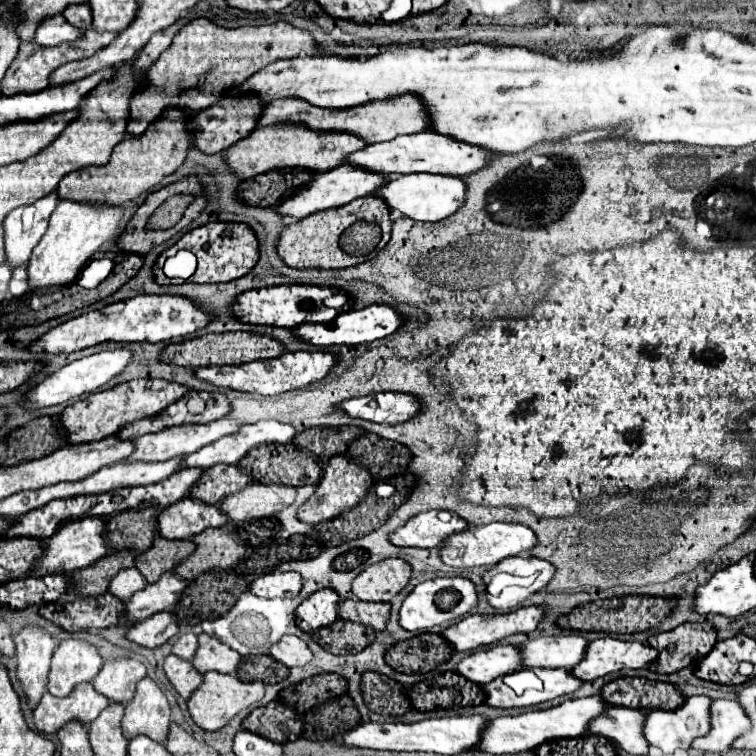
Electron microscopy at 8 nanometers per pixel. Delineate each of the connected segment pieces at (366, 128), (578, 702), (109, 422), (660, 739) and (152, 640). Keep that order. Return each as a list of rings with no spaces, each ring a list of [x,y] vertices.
[[[402,95],[396,99],[376,101],[376,103],[344,109],[344,111],[320,109],[302,99],[276,99],[274,103],[264,105],[258,119],[258,125],[274,125],[274,123],[304,123],[312,131],[342,131],[358,139],[364,139],[366,143],[380,143],[380,141],[390,141],[404,133],[424,131],[430,123],[430,117],[416,95]]]
[[[592,695],[586,699],[570,699],[550,709],[540,711],[526,711],[516,717],[496,717],[486,723],[486,731],[482,731],[482,743],[478,743],[478,751],[492,753],[492,755],[504,755],[504,753],[522,753],[536,749],[538,745],[552,741],[552,739],[566,739],[566,737],[580,737],[586,733],[588,723],[594,719],[594,715],[602,715],[606,711],[606,703],[600,699],[600,695]]]
[[[134,379],[128,383],[120,383],[112,389],[100,391],[100,393],[92,393],[84,401],[76,401],[76,403],[68,405],[58,415],[58,423],[62,423],[62,427],[66,427],[66,439],[70,439],[70,445],[100,441],[102,437],[110,437],[110,435],[118,433],[120,427],[126,423],[132,423],[132,421],[138,421],[144,417],[152,417],[152,415],[164,411],[168,405],[176,403],[186,393],[188,393],[186,387],[172,383],[172,381]]]
[[[704,695],[686,697],[682,707],[674,711],[648,711],[644,719],[644,737],[652,747],[658,747],[664,755],[672,755],[678,749],[690,749],[690,741],[710,731],[710,699]]]
[[[162,611],[162,613],[156,613],[136,625],[132,625],[126,633],[126,639],[134,641],[136,645],[152,649],[152,647],[164,645],[176,633],[178,633],[176,617],[172,613]]]

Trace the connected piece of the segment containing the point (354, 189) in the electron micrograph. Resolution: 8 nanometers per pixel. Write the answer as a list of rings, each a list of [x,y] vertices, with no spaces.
[[[340,165],[334,167],[332,171],[326,173],[318,173],[314,175],[314,179],[310,179],[310,183],[298,191],[294,191],[294,195],[290,195],[288,199],[284,199],[278,207],[276,213],[284,215],[284,217],[294,217],[294,219],[304,219],[310,213],[318,213],[324,209],[332,209],[332,207],[340,207],[346,205],[358,197],[370,195],[372,191],[376,191],[388,177],[386,175],[374,175],[370,171],[362,171],[358,167],[350,167],[350,165]]]

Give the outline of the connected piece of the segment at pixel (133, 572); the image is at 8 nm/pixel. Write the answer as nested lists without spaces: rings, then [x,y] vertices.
[[[130,567],[130,569],[122,569],[116,577],[112,577],[108,593],[116,595],[118,599],[128,599],[142,587],[146,587],[142,573],[136,567]]]

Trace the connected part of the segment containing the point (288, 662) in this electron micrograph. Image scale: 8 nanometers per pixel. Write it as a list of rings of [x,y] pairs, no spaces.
[[[284,635],[276,645],[272,645],[270,655],[286,667],[306,665],[312,659],[312,651],[308,649],[308,645],[294,635]]]

